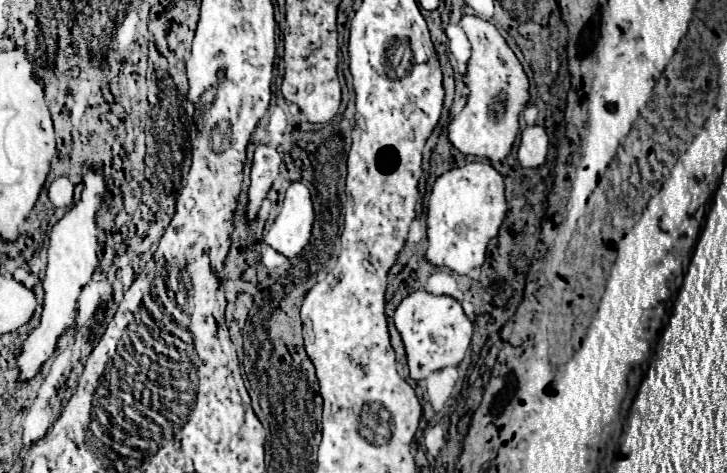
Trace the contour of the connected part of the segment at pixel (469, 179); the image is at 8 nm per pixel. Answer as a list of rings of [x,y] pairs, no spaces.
[[[471,162],[441,174],[429,196],[427,260],[435,266],[447,266],[457,274],[469,274],[485,262],[487,244],[497,236],[505,212],[507,200],[503,176],[491,164]]]

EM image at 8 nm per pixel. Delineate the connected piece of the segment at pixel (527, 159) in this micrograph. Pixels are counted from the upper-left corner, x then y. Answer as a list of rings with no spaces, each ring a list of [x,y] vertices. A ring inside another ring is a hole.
[[[531,126],[521,132],[521,144],[519,144],[519,164],[523,168],[537,168],[545,162],[549,148],[549,138],[541,126]]]

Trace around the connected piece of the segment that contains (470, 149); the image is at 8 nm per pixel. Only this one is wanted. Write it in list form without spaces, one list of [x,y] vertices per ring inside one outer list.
[[[463,16],[461,26],[473,46],[473,54],[467,64],[469,98],[461,114],[449,124],[449,142],[463,154],[488,158],[491,162],[502,161],[511,152],[517,132],[519,116],[529,102],[529,78],[507,46],[499,30],[481,18]]]

